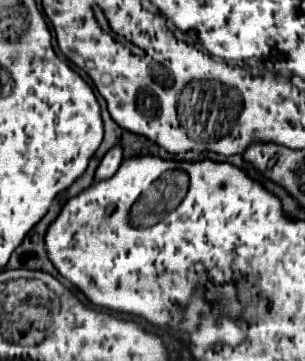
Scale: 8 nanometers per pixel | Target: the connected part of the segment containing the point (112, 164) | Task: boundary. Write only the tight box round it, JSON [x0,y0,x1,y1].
[94,146,122,182]

